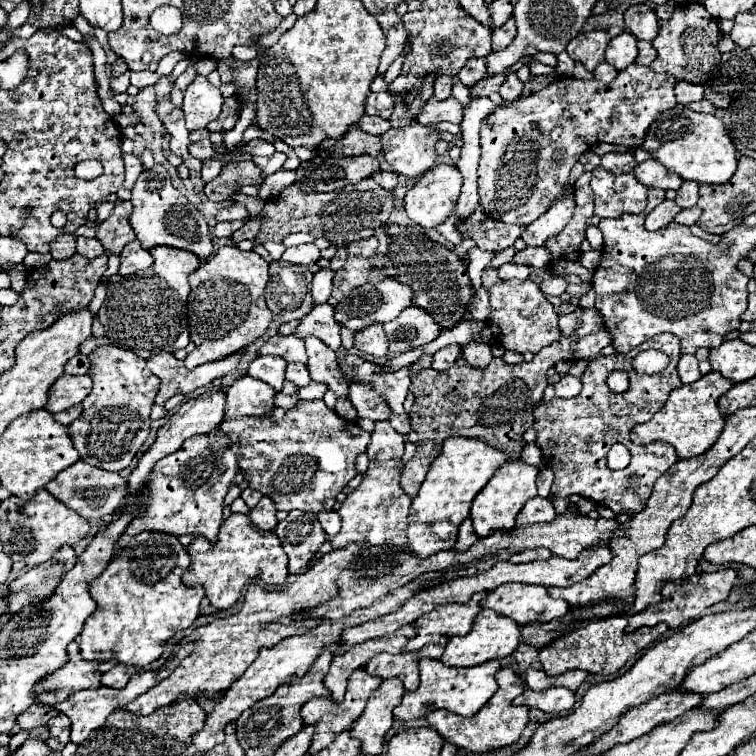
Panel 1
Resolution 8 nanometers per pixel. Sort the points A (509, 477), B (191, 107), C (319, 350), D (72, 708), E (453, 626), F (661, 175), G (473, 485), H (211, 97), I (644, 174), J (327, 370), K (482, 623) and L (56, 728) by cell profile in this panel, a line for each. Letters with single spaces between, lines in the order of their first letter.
A
B H
C J
D
E
F I
G
K
L

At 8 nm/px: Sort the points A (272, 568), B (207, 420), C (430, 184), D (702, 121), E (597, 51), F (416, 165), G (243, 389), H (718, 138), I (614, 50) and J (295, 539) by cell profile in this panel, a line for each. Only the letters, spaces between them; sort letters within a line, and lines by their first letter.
A
B
C
D H
E
F
G
I
J

